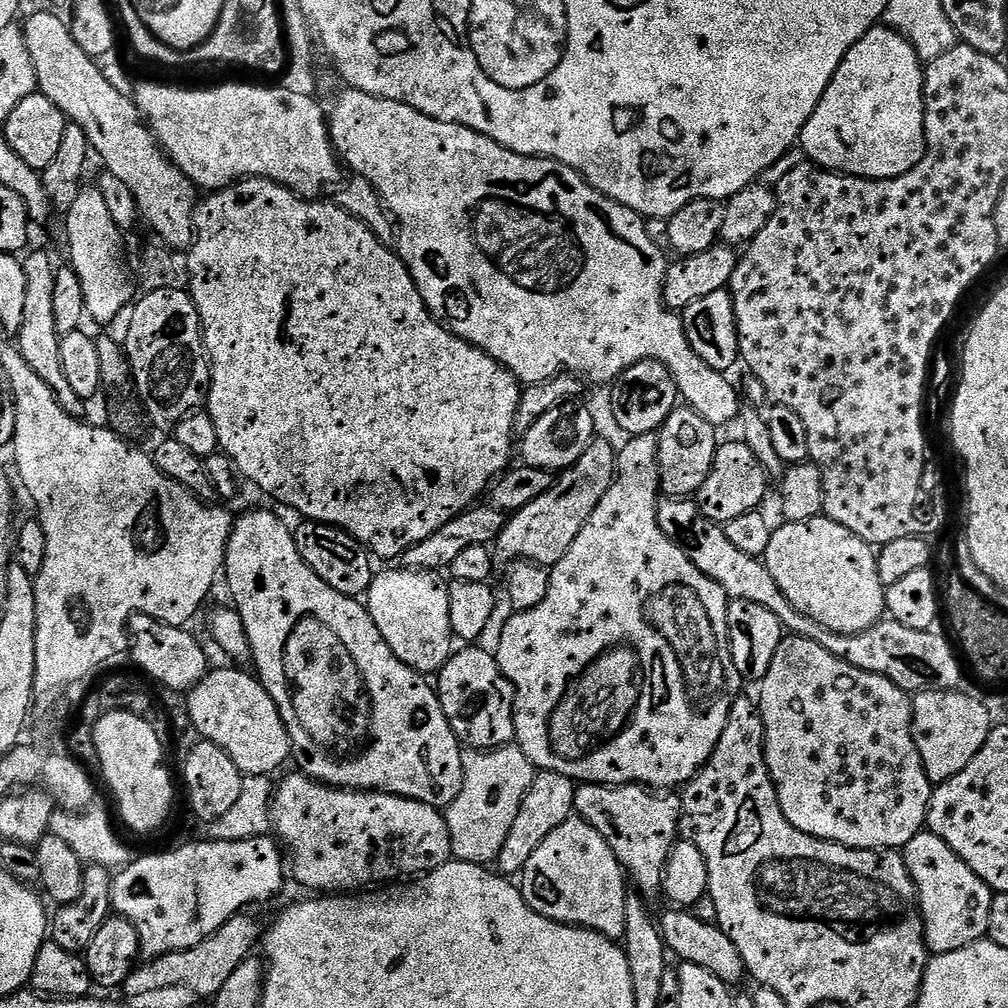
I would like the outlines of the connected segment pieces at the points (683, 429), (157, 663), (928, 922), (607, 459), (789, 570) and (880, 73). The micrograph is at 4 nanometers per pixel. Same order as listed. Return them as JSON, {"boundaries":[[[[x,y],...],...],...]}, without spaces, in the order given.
{"boundaries":[[[[677,406],[673,412],[668,415],[664,425],[660,427],[658,433],[658,462],[660,463],[660,487],[663,495],[668,498],[692,498],[700,491],[702,482],[706,482],[706,478],[712,469],[712,463],[716,457],[716,449],[718,447],[718,429],[710,422],[706,422],[706,418],[702,418],[702,414],[698,414],[695,408],[687,406]]],[[[137,614],[128,621],[128,630],[130,657],[149,676],[149,681],[157,680],[158,683],[184,694],[210,671],[203,646],[188,633],[187,627],[176,628],[172,624],[163,624],[160,620]]],[[[919,832],[902,850],[910,878],[916,887],[920,916],[924,919],[924,940],[929,953],[941,956],[976,944],[985,939],[990,926],[990,910],[994,895],[991,886],[982,882],[938,834]]],[[[593,439],[591,446],[574,462],[555,477],[553,486],[542,494],[542,498],[534,498],[530,506],[522,506],[522,510],[511,513],[507,517],[504,529],[494,545],[494,560],[497,565],[511,565],[513,562],[531,562],[541,566],[551,566],[562,562],[566,550],[574,546],[574,538],[586,526],[590,514],[602,502],[606,490],[610,490],[612,480],[616,476],[616,453],[608,440]]],[[[821,514],[806,522],[781,523],[773,531],[770,546],[766,546],[762,557],[764,565],[774,574],[774,582],[782,590],[782,594],[799,610],[803,616],[814,618],[826,630],[838,634],[858,634],[865,632],[880,623],[886,616],[884,583],[878,578],[876,552],[873,545],[866,543],[862,538],[850,534],[846,526],[828,519]]],[[[887,26],[871,28],[861,40],[854,42],[854,46],[848,51],[846,58],[842,58],[834,78],[830,78],[830,86],[826,86],[826,94],[822,94],[814,114],[810,114],[806,126],[802,126],[798,146],[804,151],[805,157],[811,163],[817,164],[820,168],[827,168],[830,172],[842,172],[846,176],[861,176],[867,180],[889,180],[914,170],[914,166],[918,166],[918,162],[922,162],[922,154],[926,150],[926,138],[924,137],[924,69],[925,65],[922,63],[919,54],[916,53],[914,46],[901,32],[895,32],[894,29]]]]}

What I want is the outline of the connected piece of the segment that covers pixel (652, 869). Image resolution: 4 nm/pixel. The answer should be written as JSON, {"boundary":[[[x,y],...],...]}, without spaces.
{"boundary":[[[581,783],[576,789],[575,811],[579,819],[590,822],[606,838],[610,850],[618,858],[627,879],[636,883],[635,891],[645,898],[660,896],[664,887],[664,871],[672,848],[678,842],[680,831],[680,813],[684,811],[684,801],[675,791],[649,790],[642,784],[586,784]]]}

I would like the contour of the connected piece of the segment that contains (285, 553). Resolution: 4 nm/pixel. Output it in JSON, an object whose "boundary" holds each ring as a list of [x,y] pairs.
{"boundary":[[[248,512],[244,517],[237,519],[232,525],[232,537],[228,540],[228,553],[224,556],[224,567],[222,569],[223,579],[228,579],[228,592],[232,595],[231,603],[236,612],[242,618],[242,626],[246,630],[246,638],[250,638],[250,648],[252,650],[251,661],[256,664],[255,673],[258,675],[259,682],[270,698],[278,706],[282,714],[282,722],[290,734],[290,738],[297,745],[298,751],[295,753],[294,760],[297,760],[299,767],[304,775],[316,780],[319,784],[326,784],[329,788],[347,788],[349,790],[363,790],[365,792],[389,792],[395,796],[405,796],[411,800],[417,800],[423,804],[428,804],[432,808],[441,810],[447,809],[449,804],[458,798],[462,790],[464,781],[464,752],[460,739],[454,734],[450,722],[440,705],[440,697],[436,695],[435,687],[428,684],[423,675],[406,666],[386,646],[386,638],[378,634],[378,626],[374,626],[374,618],[370,618],[367,607],[357,597],[338,594],[298,554],[296,537],[293,529],[284,525],[284,520],[280,516],[275,516],[272,512]]]}

